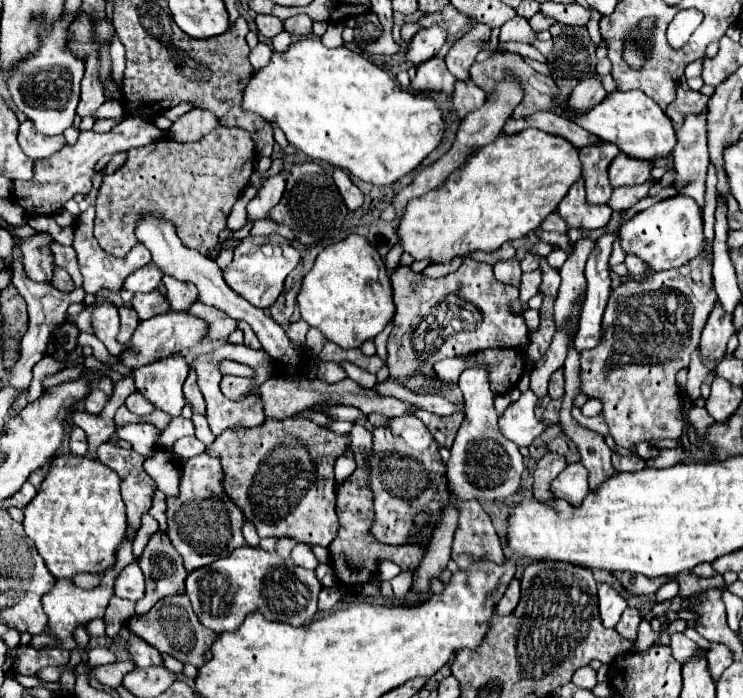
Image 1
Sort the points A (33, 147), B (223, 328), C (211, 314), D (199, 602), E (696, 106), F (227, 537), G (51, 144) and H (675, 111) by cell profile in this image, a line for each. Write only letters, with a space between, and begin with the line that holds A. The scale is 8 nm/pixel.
A G
B C
D
E H
F

